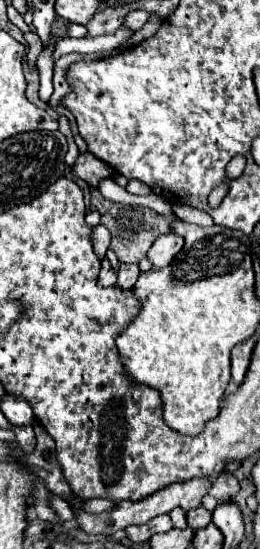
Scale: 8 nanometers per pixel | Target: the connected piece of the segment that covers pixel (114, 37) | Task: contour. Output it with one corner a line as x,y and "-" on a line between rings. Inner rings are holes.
121,25
115,33
101,35
101,37
85,37
85,39
71,39
65,37
57,43
57,51
71,51
71,53
103,53
113,51
115,47
123,45
127,39
131,39
135,31

